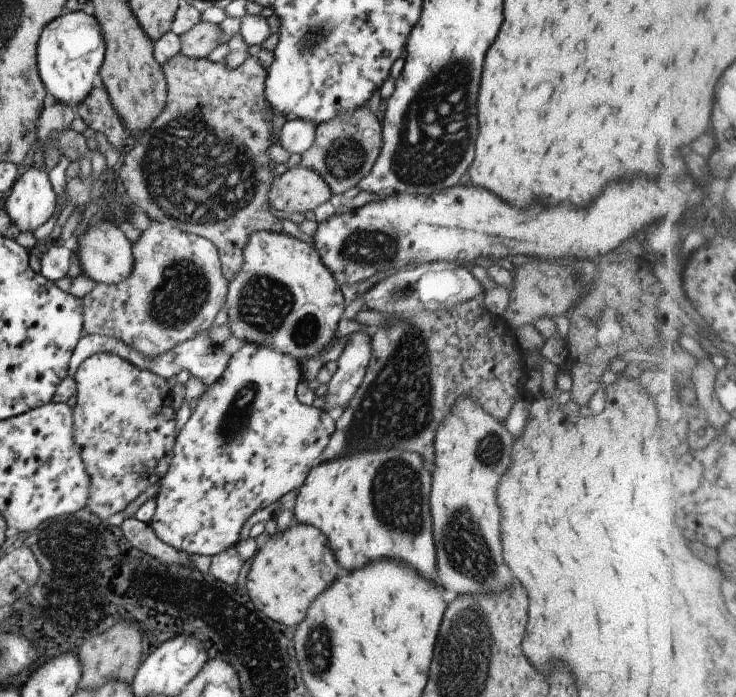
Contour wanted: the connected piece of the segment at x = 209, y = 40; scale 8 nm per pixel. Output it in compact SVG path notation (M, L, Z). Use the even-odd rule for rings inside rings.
M199 21L178 36L178 53L190 59L205 59L220 44L219 35L217 25Z

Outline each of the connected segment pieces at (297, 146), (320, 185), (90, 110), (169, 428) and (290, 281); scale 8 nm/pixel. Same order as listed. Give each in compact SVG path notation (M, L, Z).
M299 119L285 121L278 132L276 142L289 154L301 154L311 146L315 129L315 126L309 121Z
M297 165L276 176L267 189L269 206L281 212L305 213L331 198L325 181L308 168Z
M100 83L92 86L89 94L76 104L74 112L97 136L103 136L113 148L121 148L127 130Z
M97 353L82 360L73 380L76 384L76 403L72 408L72 439L80 452L90 484L84 507L105 521L121 512L167 472L178 433L175 431L175 414L172 414L172 409L167 409L171 390L164 378L150 370L139 370L113 353Z
M257 231L248 236L242 248L240 270L228 281L224 302L230 336L247 343L265 345L303 363L319 354L335 336L337 322L343 316L342 292L315 249L283 232Z

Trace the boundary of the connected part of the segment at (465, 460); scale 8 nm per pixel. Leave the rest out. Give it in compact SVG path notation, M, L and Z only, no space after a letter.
M457 396L452 407L437 425L433 437L433 469L430 472L431 518L433 518L433 544L437 548L437 580L455 594L497 592L511 582L511 572L501 560L499 546L499 508L495 500L495 486L501 472L509 464L509 452L514 438L484 408L470 396Z

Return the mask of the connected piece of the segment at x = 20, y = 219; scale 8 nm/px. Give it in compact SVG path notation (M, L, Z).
M27 166L21 177L13 183L4 201L4 210L10 223L21 233L39 228L49 220L55 208L55 193L47 179L47 170Z

